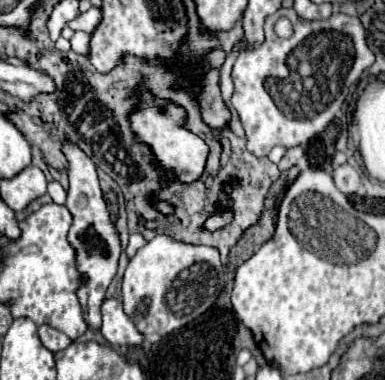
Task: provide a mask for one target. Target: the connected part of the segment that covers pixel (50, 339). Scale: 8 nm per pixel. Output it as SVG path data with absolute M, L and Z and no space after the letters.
M44 324L44 326L40 326L38 336L40 336L42 344L44 344L50 352L60 352L60 350L68 348L68 346L70 346L70 342L72 342L64 332L60 332L60 330L52 328L52 326L46 326L46 324Z

